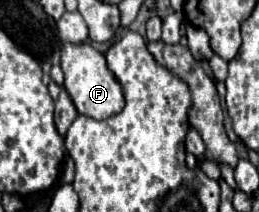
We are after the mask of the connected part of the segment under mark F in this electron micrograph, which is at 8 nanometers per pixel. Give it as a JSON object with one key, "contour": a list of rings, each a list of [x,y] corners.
{"contour":[[[63,42],[61,44],[61,70],[65,74],[63,86],[69,92],[79,114],[95,118],[95,120],[105,120],[123,110],[125,102],[123,102],[123,92],[121,92],[119,82],[115,80],[113,72],[107,68],[103,54],[91,48],[89,44]]]}

